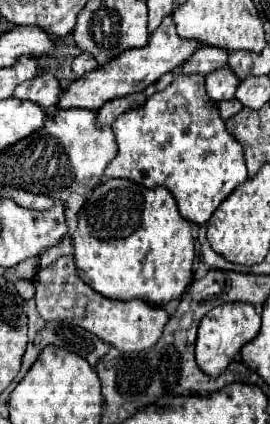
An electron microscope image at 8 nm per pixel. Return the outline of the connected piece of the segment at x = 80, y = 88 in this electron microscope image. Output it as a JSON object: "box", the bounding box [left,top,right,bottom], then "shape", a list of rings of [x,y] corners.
{"box":[58,17,198,111],"shape":[[[168,17],[156,29],[156,33],[152,33],[152,39],[148,41],[146,47],[124,51],[116,59],[112,59],[112,63],[106,63],[106,65],[98,67],[96,71],[92,71],[92,73],[84,75],[84,77],[80,77],[76,81],[72,81],[66,87],[66,91],[62,91],[62,95],[58,99],[58,107],[60,109],[74,109],[74,107],[78,107],[78,109],[98,111],[106,101],[124,97],[128,93],[144,91],[148,85],[156,83],[164,73],[174,71],[178,65],[182,65],[196,49],[198,49],[196,41],[180,39],[176,35],[176,25],[174,25],[172,17]]]}

